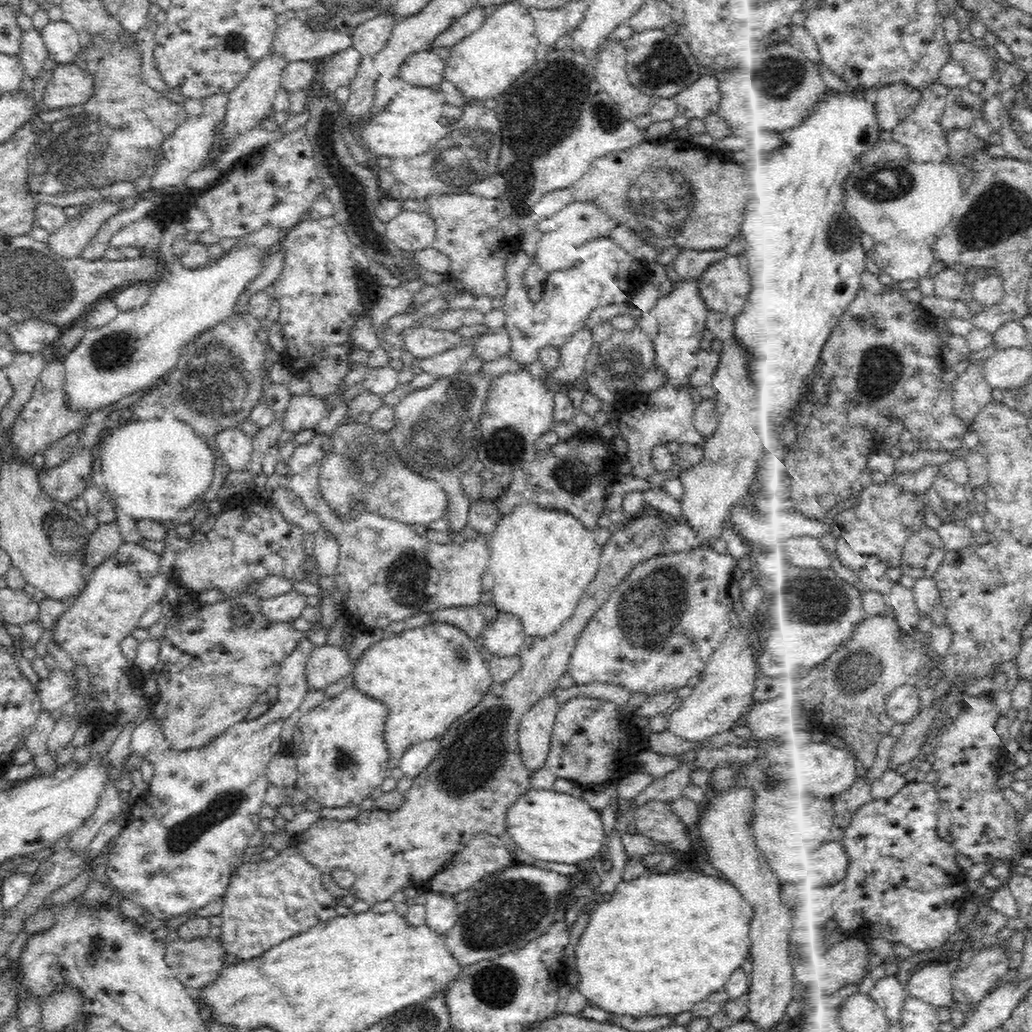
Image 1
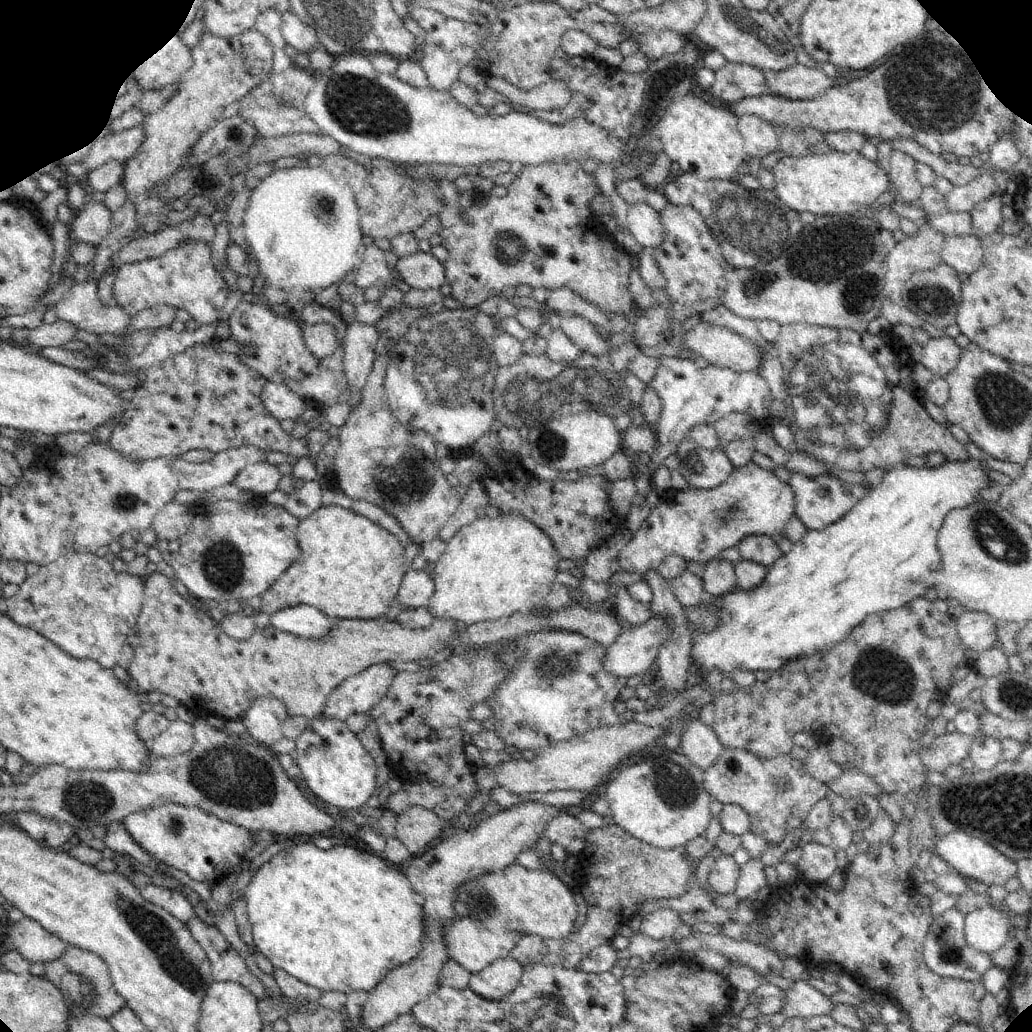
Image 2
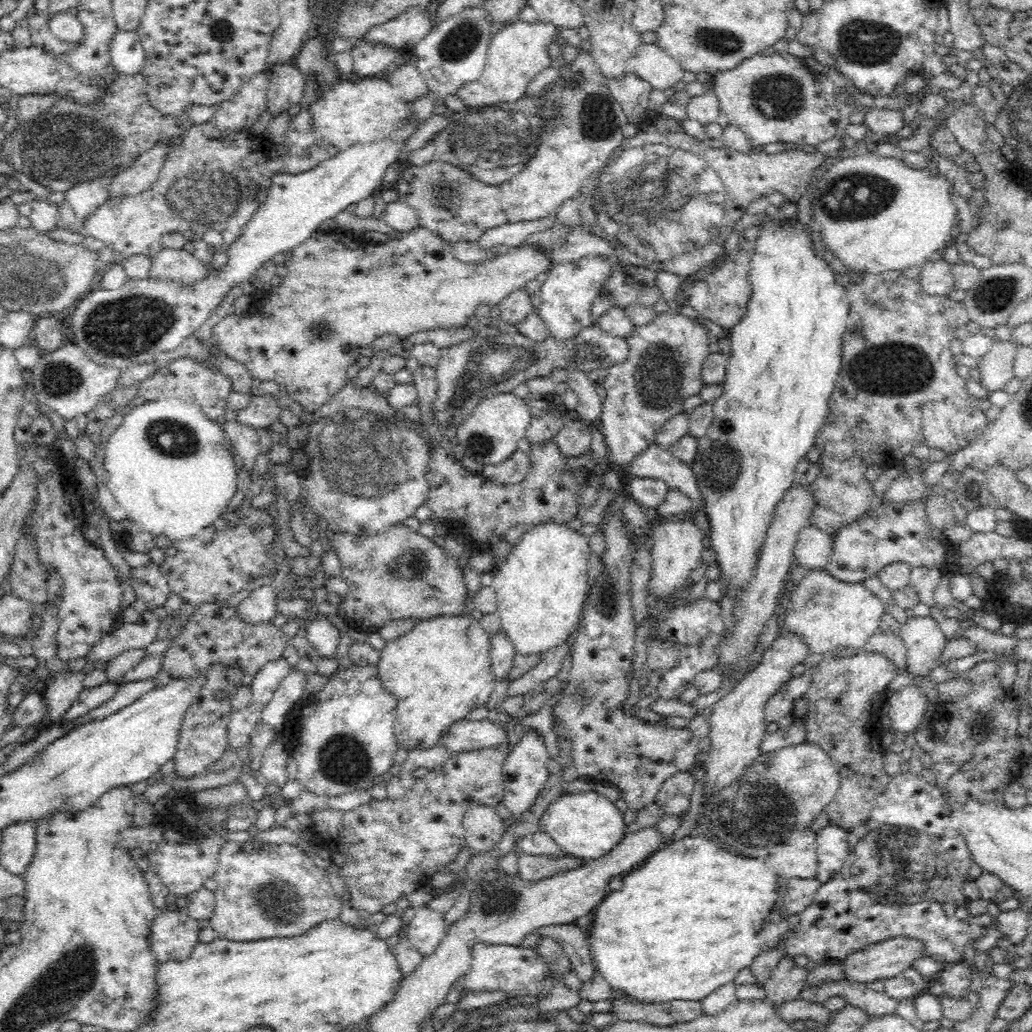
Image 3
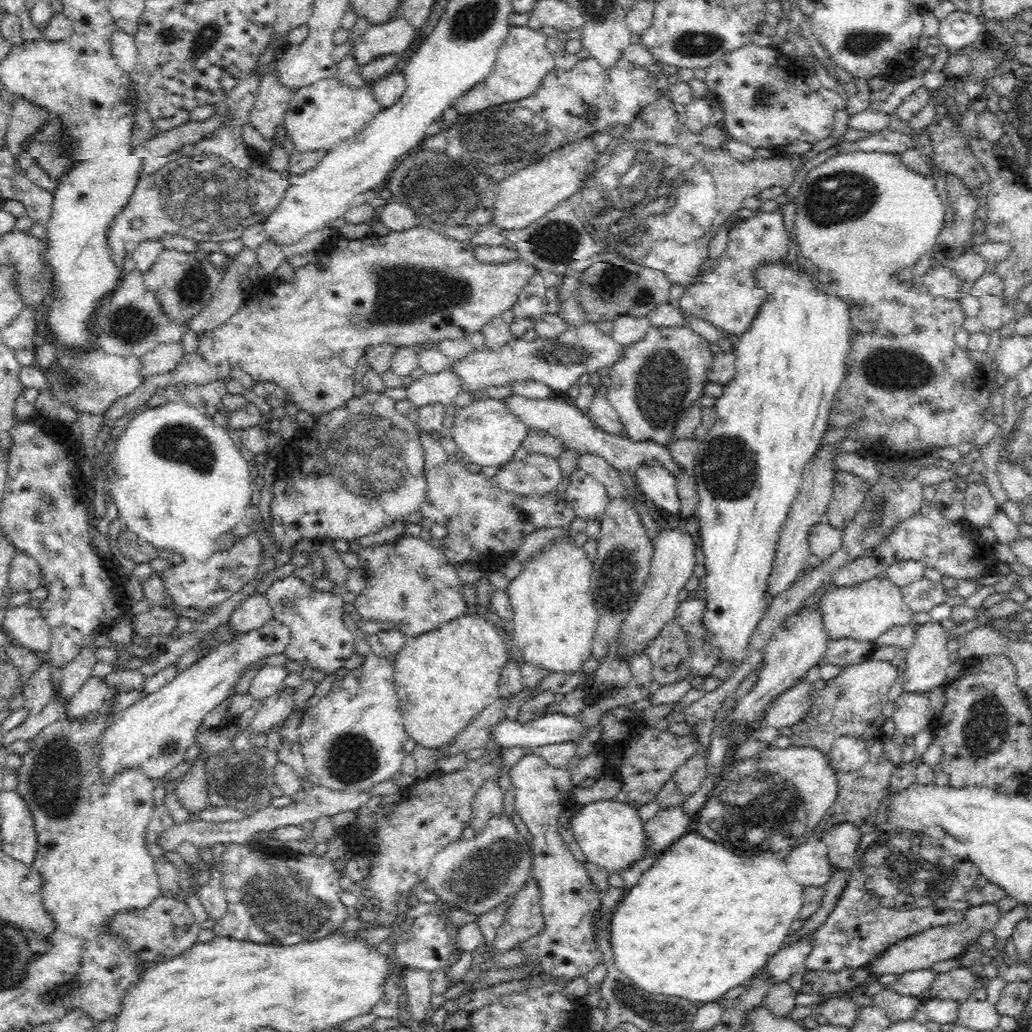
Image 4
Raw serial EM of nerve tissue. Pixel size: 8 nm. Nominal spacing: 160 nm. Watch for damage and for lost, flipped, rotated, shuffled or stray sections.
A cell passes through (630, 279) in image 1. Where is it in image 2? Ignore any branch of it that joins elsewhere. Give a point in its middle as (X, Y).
(691, 396)

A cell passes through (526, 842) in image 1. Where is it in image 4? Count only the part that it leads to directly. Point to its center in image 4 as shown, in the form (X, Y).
(611, 835)

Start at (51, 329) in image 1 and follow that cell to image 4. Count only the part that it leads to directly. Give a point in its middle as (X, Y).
(20, 335)

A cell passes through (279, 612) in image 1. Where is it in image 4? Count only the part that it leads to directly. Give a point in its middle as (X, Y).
(256, 612)

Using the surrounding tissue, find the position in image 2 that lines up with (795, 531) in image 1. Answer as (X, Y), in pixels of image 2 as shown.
(702, 719)

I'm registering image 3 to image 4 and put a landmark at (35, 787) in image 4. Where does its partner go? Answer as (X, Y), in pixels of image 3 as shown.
(29, 786)

